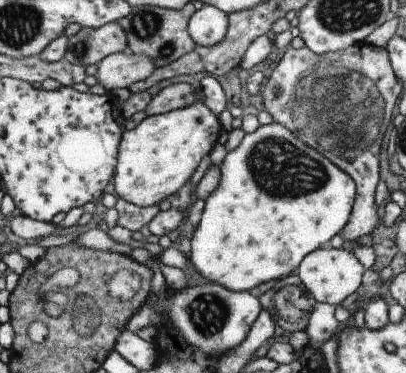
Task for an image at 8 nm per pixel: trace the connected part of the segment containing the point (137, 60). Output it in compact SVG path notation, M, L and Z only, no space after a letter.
M110 54L96 65L97 73L94 76L97 83L112 94L115 90L127 89L133 83L146 79L155 69L149 57L142 54Z

